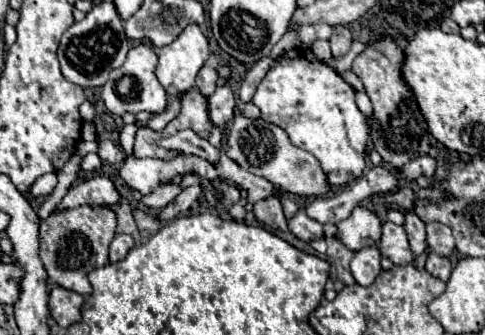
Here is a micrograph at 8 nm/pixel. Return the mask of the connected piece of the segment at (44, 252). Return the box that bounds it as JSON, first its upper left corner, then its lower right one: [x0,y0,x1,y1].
[41,205,115,295]

